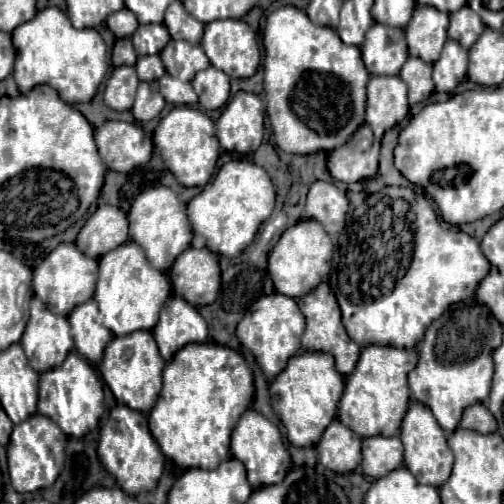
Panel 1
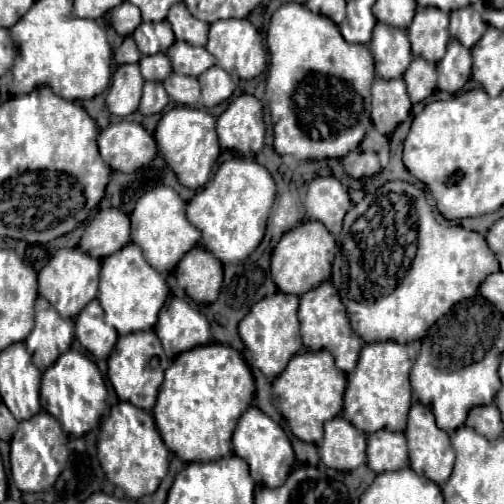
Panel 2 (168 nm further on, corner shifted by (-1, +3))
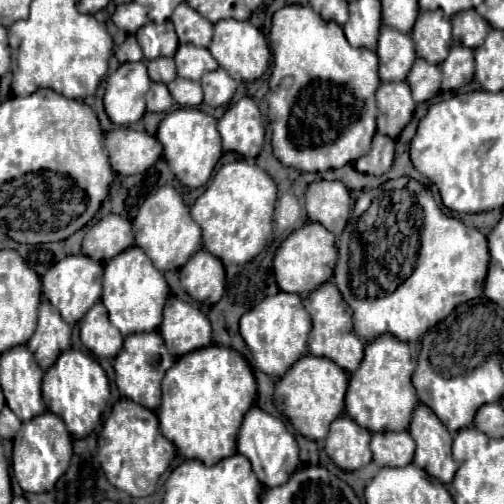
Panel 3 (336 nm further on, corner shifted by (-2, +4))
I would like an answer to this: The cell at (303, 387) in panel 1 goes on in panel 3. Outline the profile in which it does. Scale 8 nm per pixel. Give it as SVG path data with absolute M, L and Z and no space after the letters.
M312 354L302 356L276 384L274 404L282 406L290 424L310 440L324 440L332 420L344 412L344 396L348 390L348 374L340 370L332 360Z

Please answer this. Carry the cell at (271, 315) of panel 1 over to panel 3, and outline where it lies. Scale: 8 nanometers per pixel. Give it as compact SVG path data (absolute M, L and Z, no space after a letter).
M278 292L276 296L264 298L240 318L240 334L256 360L256 368L268 376L284 376L288 366L308 352L310 330L312 320L308 318L300 296L290 292Z

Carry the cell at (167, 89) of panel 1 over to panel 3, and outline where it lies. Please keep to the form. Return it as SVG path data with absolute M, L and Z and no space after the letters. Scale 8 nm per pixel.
M176 78L168 84L168 90L180 106L198 106L198 104L202 104L202 86L200 86L200 82L186 80L186 78Z

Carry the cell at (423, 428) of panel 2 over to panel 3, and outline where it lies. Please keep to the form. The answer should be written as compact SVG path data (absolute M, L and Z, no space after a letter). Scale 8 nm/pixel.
M418 404L408 432L416 442L414 464L444 484L450 484L456 474L456 462L452 458L452 436L446 426L428 406Z

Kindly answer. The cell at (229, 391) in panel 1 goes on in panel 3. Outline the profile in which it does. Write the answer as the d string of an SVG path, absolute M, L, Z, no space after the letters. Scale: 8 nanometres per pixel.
M206 346L204 350L194 350L176 360L162 380L162 404L156 410L160 420L162 434L176 444L178 452L184 458L198 458L206 466L214 466L222 458L228 458L236 452L236 436L242 424L244 414L254 404L256 398L256 378L250 364L244 356L232 348L224 346Z

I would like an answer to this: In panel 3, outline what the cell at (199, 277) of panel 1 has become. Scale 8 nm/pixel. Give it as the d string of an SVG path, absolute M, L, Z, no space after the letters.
M200 250L180 268L180 282L196 302L212 306L224 294L224 266L216 256Z

